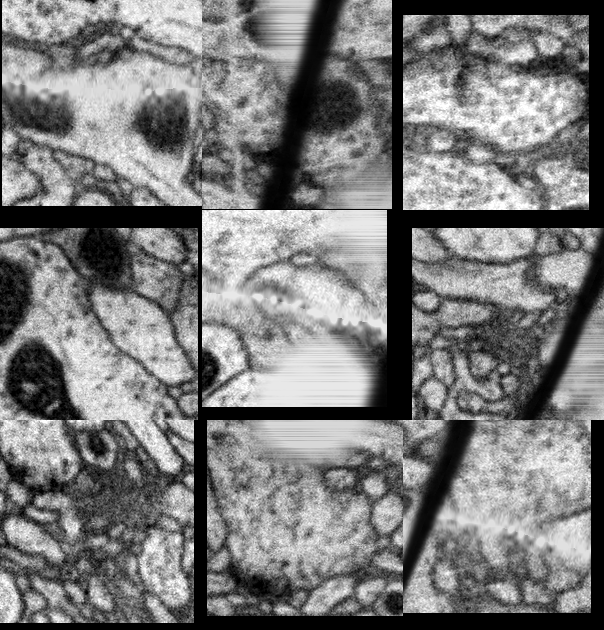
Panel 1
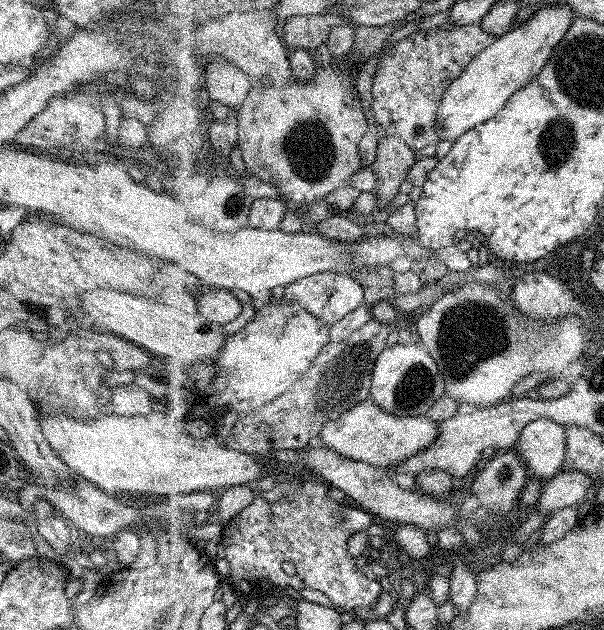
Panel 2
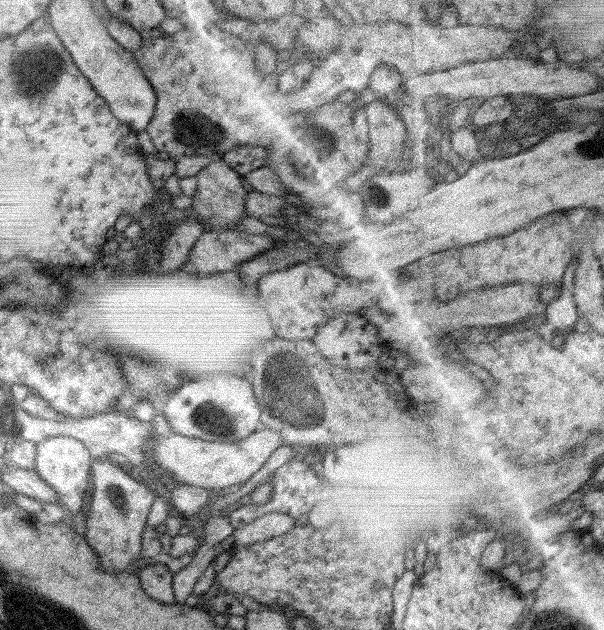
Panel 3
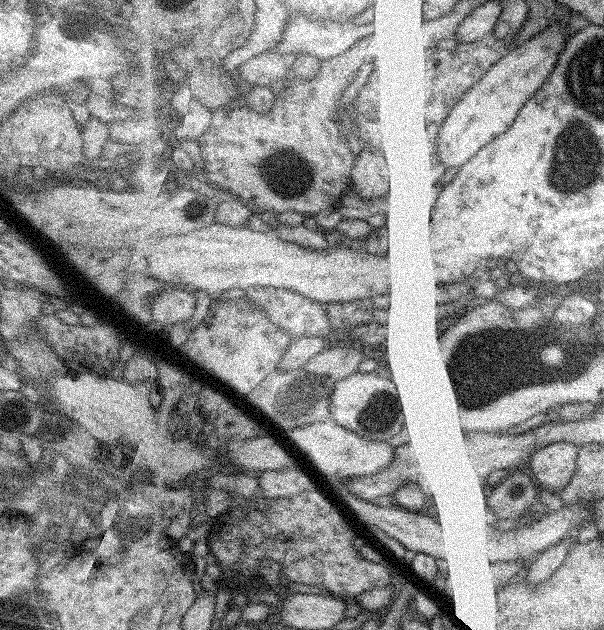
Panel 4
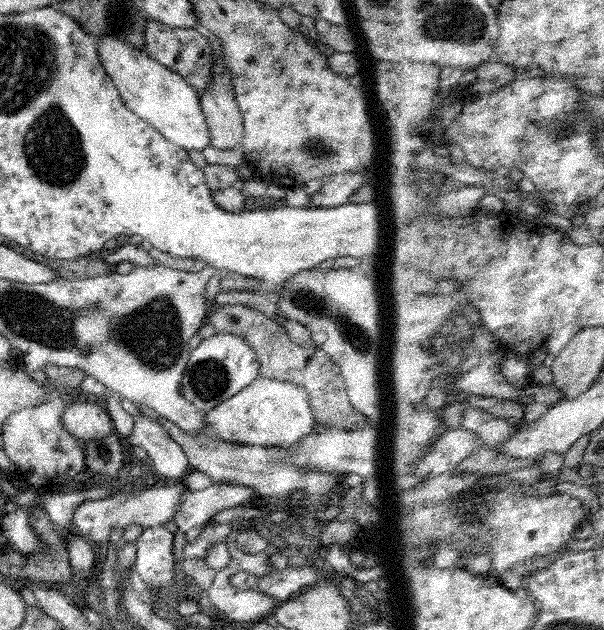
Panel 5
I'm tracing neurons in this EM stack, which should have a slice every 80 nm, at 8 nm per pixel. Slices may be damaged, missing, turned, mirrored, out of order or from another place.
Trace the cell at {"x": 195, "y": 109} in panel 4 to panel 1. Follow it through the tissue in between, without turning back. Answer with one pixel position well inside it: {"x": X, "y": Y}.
{"x": 387, "y": 515}

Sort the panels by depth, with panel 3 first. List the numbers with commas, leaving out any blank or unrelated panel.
3, 2, 4, 5, 1

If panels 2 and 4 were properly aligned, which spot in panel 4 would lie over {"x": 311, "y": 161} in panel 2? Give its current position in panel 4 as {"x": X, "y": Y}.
{"x": 282, "y": 180}

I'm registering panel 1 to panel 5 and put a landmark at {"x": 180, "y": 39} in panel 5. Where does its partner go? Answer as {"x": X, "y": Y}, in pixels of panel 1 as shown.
{"x": 161, "y": 272}

